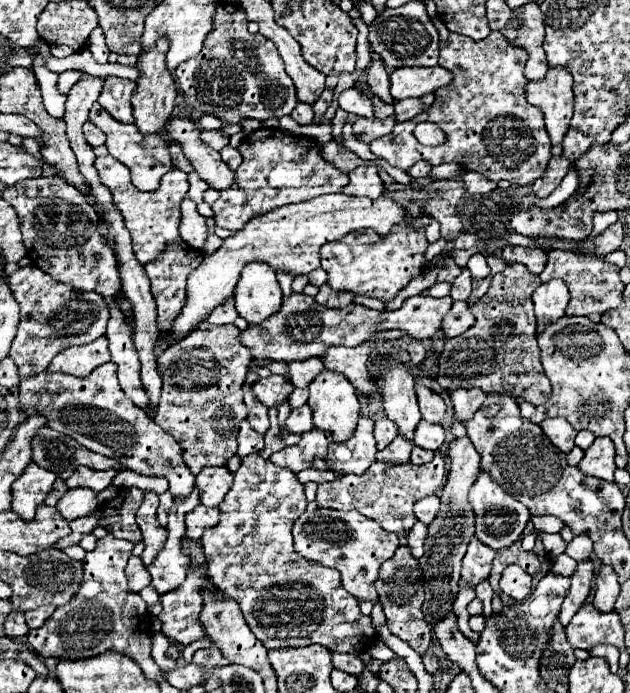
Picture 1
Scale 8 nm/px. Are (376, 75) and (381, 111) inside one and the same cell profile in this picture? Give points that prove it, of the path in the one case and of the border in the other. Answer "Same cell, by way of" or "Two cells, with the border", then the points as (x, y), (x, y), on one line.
Two cells, with the border (372, 94), (375, 94), (377, 97), (379, 97), (379, 99), (382, 99), (386, 102), (395, 101)

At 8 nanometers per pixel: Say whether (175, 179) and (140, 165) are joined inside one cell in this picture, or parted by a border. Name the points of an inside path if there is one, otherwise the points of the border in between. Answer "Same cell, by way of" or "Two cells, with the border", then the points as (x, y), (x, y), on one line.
Two cells, with the border (151, 191), (156, 191), (156, 188), (159, 188), (161, 177), (165, 173), (168, 173), (174, 166)

